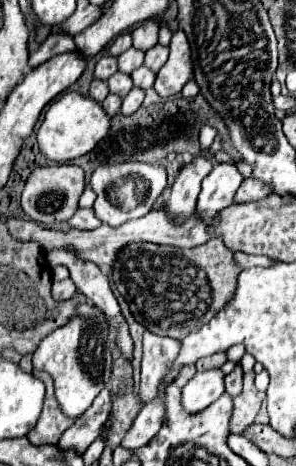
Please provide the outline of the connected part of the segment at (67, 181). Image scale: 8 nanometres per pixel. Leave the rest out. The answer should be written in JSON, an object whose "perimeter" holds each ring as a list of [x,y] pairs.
{"perimeter":[[[77,165],[37,167],[25,183],[25,189],[21,195],[21,207],[33,221],[45,227],[53,227],[73,217],[73,213],[79,209],[77,203],[79,203],[83,189],[85,189],[85,175],[83,175],[83,169]]]}

